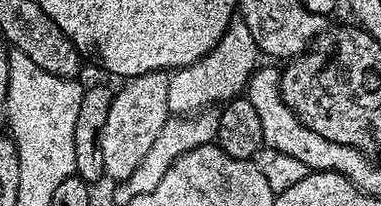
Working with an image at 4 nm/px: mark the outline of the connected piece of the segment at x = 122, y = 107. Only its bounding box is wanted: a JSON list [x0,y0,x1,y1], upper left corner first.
[100,70,172,183]

